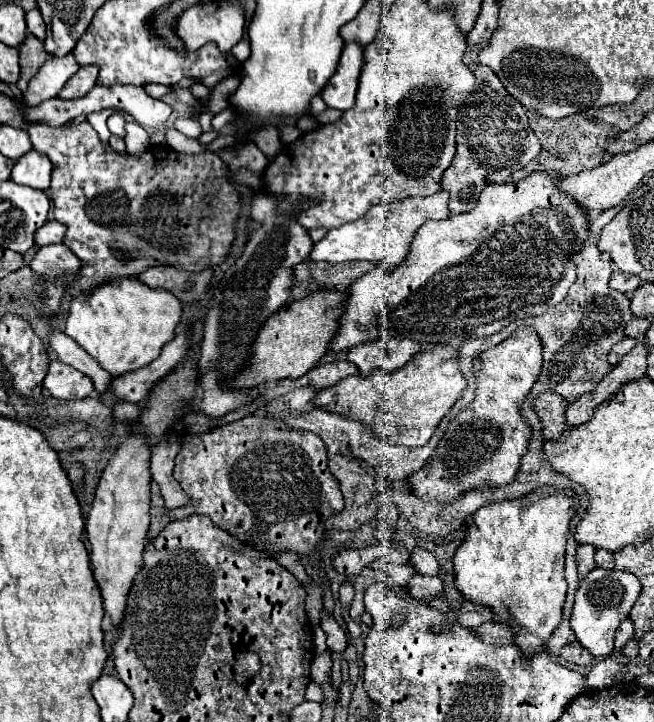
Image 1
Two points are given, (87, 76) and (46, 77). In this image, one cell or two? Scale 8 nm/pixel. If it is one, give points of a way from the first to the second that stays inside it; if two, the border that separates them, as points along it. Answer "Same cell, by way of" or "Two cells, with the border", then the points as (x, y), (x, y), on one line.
Two cells, with the border (58, 97), (61, 88), (63, 88), (63, 86), (65, 85), (65, 82), (67, 82), (69, 78), (72, 78), (79, 71), (80, 65)

